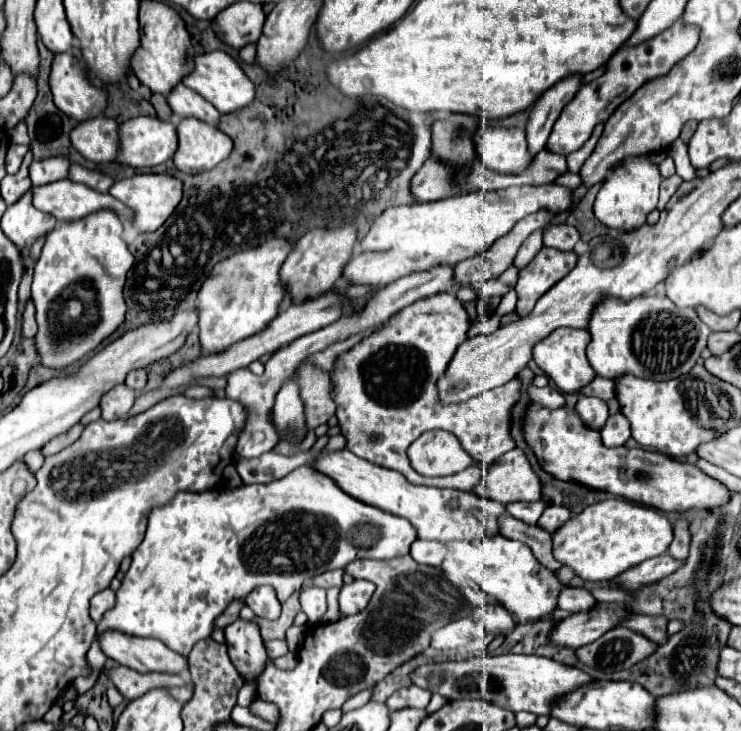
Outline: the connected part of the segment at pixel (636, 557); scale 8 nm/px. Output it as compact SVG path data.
M607 499L573 515L553 533L553 557L585 581L609 581L645 559L663 555L671 541L673 527L661 513L625 499Z

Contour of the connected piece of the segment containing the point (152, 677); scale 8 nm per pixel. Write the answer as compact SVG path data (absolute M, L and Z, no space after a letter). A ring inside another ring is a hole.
M115 667L113 671L109 671L109 677L127 701L137 699L141 693L147 693L149 689L155 689L157 685L183 685L179 675L139 673L129 667Z

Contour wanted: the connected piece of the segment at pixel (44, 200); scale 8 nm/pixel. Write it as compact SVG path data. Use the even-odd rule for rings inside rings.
M69 179L53 181L41 187L33 187L33 205L39 211L51 213L59 221L85 217L97 209L113 209L121 217L129 217L129 209L113 199L109 193L99 193L87 185L77 185Z

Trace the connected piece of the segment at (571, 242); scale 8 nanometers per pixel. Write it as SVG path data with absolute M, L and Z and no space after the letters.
M549 225L545 231L543 231L543 245L545 247L555 247L555 249L561 249L561 251L569 251L575 247L579 239L579 231L573 227L573 225Z

